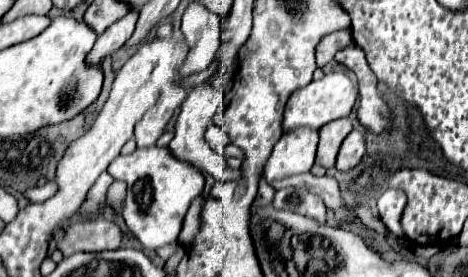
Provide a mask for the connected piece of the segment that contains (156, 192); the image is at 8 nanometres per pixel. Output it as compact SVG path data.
M136 148L128 156L118 156L108 172L114 180L124 180L128 184L128 196L124 202L124 220L128 230L140 240L146 250L158 250L160 246L178 240L184 216L190 202L202 192L204 176L186 162L180 162L168 154L168 148Z

